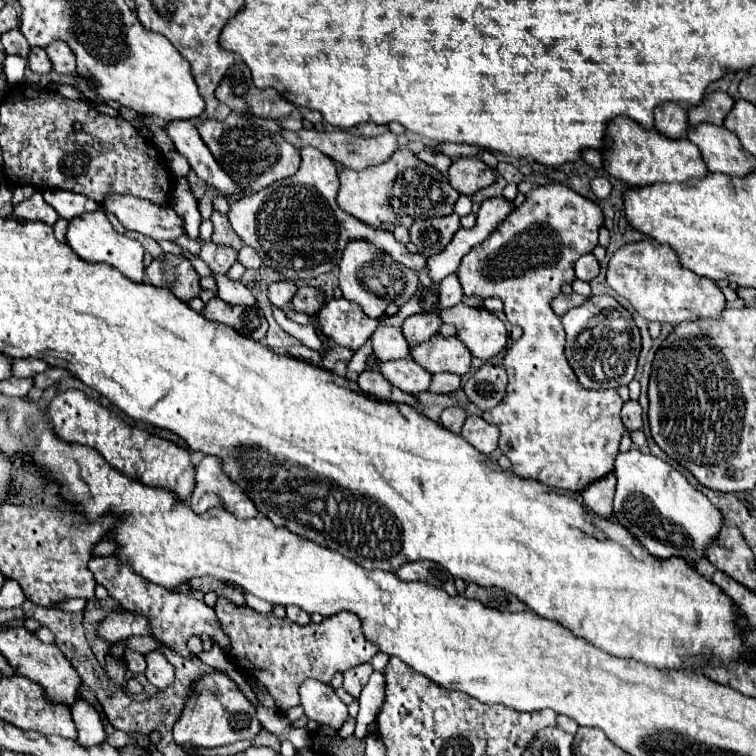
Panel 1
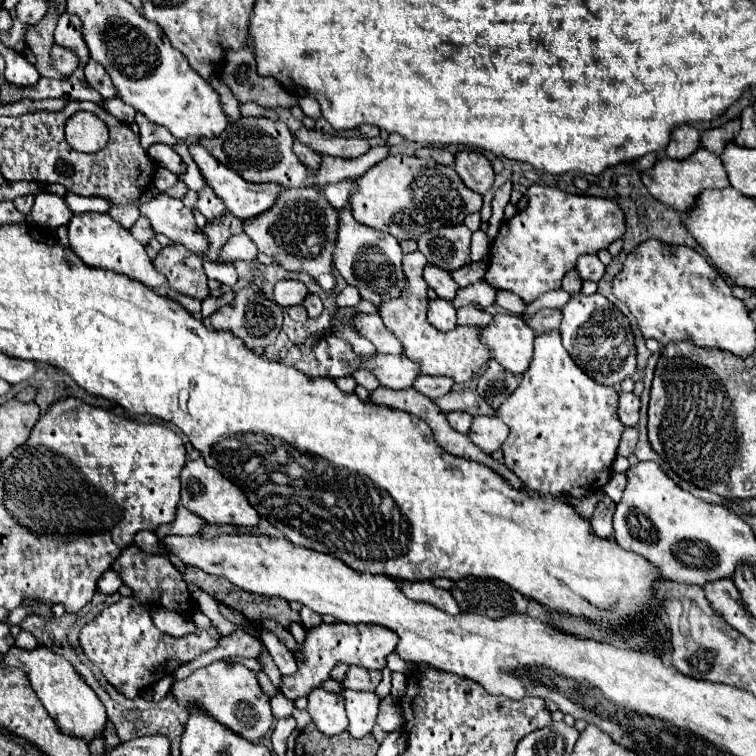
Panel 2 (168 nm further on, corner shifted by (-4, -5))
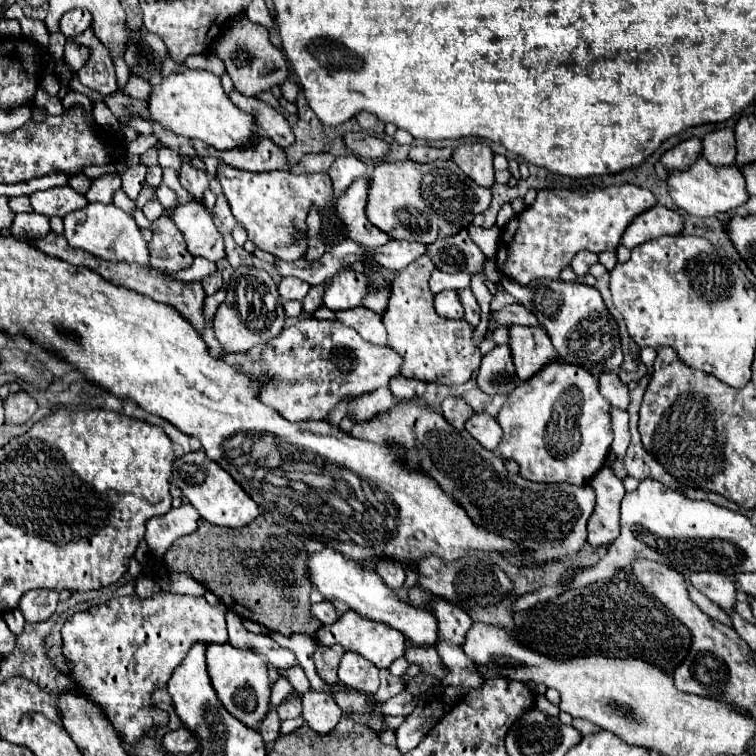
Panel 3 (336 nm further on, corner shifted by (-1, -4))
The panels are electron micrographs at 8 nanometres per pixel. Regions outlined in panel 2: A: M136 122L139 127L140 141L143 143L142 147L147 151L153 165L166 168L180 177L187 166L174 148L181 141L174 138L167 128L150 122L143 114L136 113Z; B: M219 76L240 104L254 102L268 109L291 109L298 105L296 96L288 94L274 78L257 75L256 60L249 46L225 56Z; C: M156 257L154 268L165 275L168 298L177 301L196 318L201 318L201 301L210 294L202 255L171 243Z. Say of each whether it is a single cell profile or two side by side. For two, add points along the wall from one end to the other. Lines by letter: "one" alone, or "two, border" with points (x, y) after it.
A: two, border (173, 149), (165, 143), (155, 142), (147, 150)
B: one
C: two, border (167, 290), (174, 290), (178, 294), (196, 297), (200, 301)

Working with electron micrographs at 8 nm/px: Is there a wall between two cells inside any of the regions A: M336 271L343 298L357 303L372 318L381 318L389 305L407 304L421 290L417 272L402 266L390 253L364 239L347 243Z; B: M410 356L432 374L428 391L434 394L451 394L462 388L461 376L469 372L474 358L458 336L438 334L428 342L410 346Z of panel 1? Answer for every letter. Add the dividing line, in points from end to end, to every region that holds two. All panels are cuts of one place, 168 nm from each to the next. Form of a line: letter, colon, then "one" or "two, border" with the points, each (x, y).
A: one
B: two, border (432, 374), (448, 371), (455, 372), (460, 376)

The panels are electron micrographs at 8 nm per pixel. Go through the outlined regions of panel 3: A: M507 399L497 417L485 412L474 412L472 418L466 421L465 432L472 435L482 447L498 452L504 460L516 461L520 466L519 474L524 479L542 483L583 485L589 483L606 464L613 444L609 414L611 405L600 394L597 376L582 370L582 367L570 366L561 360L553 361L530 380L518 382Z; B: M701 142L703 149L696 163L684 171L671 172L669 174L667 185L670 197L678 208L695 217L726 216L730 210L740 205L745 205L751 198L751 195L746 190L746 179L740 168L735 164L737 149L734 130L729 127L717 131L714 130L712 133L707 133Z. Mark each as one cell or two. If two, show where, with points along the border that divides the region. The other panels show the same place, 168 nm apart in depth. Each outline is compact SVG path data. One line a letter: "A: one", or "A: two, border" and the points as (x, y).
A: two, border (496, 417), (502, 434), (495, 450)
B: two, border (701, 156), (714, 165), (734, 164)

